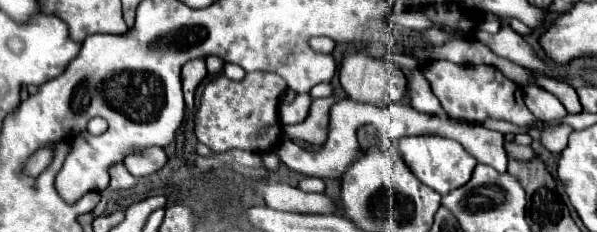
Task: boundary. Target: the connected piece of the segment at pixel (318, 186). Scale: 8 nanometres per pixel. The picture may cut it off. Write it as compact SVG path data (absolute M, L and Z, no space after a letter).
M304 178L298 186L305 192L322 194L325 191L325 182L320 178Z

